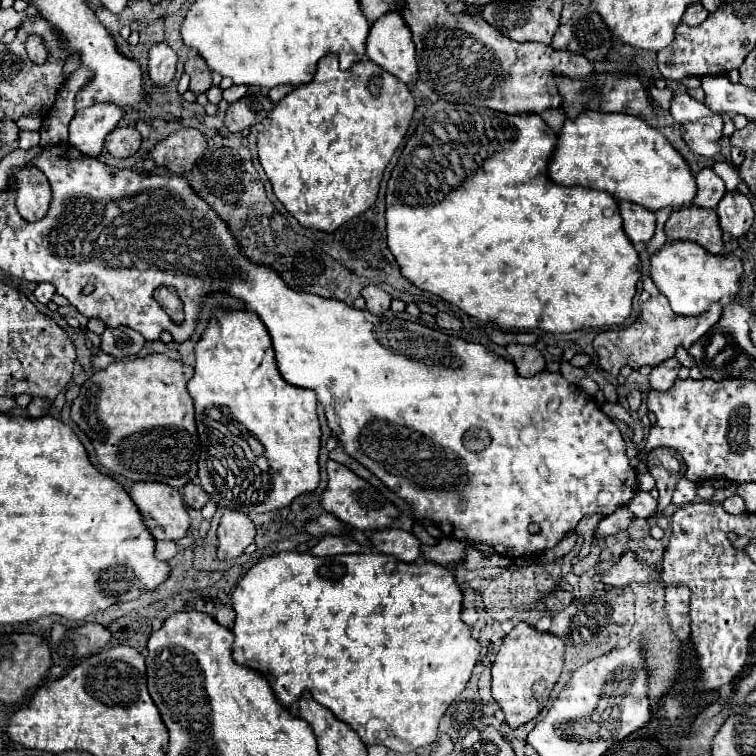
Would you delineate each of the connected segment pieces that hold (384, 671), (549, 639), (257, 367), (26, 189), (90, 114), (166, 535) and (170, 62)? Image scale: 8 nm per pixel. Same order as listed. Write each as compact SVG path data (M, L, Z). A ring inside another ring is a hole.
M279 552L257 562L243 576L243 580L237 584L237 588L231 594L233 610L237 612L237 620L233 628L233 634L235 634L233 658L239 664L251 666L253 670L261 672L273 686L283 706L289 706L305 690L309 690L319 704L327 706L339 720L355 728L355 732L361 736L365 745L380 743L397 752L409 752L409 750L427 746L437 738L437 726L441 716L445 714L447 706L465 690L465 684L469 682L473 666L479 658L481 646L471 636L469 626L461 620L461 600L463 600L463 594L455 576L451 574L451 570L443 566L435 566L435 564L417 566L417 564L405 564L405 562L395 564L395 558L383 556L379 552L343 554L343 556L331 556L331 558L317 558L313 554L299 554L299 552Z
M519 622L511 634L505 636L497 658L493 662L493 698L505 712L505 722L513 728L529 722L545 706L551 690L563 670L565 644L555 634L539 632L527 622Z
M213 310L205 332L195 346L195 374L189 380L187 390L195 402L195 420L201 438L197 482L219 508L245 514L273 512L287 506L295 496L317 488L321 428L315 412L315 392L283 380L271 336L255 312Z
M23 166L23 168L19 168L19 170L15 172L13 182L15 182L15 186L13 186L11 190L13 190L15 196L17 196L17 210L19 210L19 214L21 214L27 222L37 222L37 220L41 220L41 218L47 214L49 206L51 206L51 186L49 186L47 176L45 176L39 168L35 168L35 166Z
M95 104L77 110L69 122L69 144L79 152L97 158L105 136L117 126L123 112L115 104Z
M135 482L129 496L155 540L177 540L187 534L189 516L179 490L155 482Z
M153 44L149 50L149 76L153 78L155 84L169 84L175 76L175 64L177 64L177 54L165 44Z

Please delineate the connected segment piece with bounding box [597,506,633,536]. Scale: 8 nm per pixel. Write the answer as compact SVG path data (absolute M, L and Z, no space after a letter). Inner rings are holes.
M623 506L623 510L617 510L615 514L601 518L601 522L597 524L597 534L599 536L609 536L609 534L617 534L621 530L627 530L631 516L633 514Z

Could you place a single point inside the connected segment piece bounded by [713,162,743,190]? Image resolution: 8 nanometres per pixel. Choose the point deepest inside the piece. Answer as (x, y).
(729, 173)

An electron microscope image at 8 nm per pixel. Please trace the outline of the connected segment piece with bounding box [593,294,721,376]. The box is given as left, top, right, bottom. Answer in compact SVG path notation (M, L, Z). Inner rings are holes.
M663 294L655 296L655 298L649 298L645 304L643 304L643 310L641 310L641 316L627 328L621 328L621 330L607 330L607 332L601 332L595 336L593 340L593 348L599 356L599 364L601 368L611 374L611 376L617 376L621 366L629 364L631 368L641 368L643 364L649 364L649 366L657 366L661 362L665 362L667 358L675 356L675 348L677 346L683 346L683 348L689 348L691 344L695 344L721 316L721 304L715 304L711 306L705 314L701 316L679 316L671 310L667 298L663 298Z

